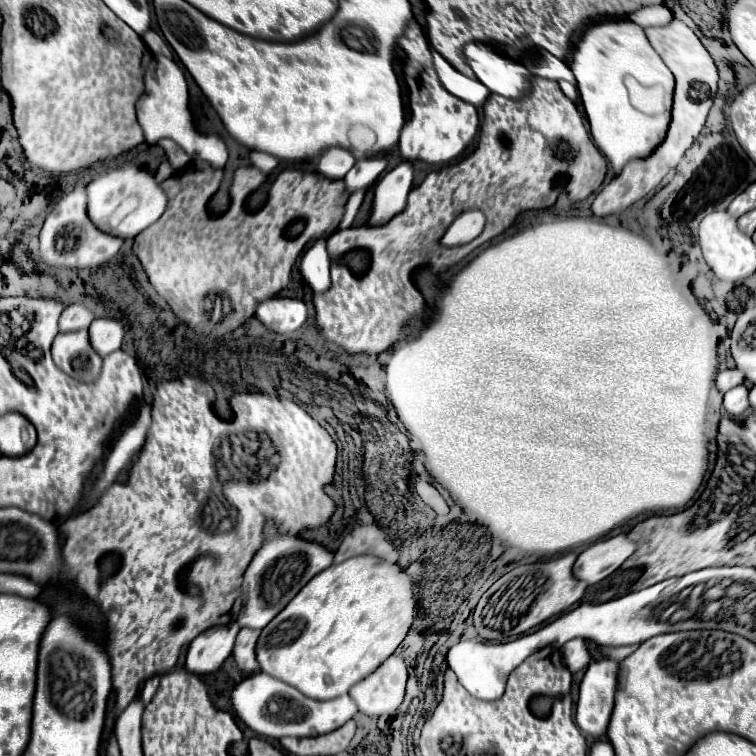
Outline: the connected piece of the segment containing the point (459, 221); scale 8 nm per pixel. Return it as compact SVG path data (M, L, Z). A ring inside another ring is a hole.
M479 209L463 211L447 229L441 239L441 245L463 245L473 241L485 227L485 215Z

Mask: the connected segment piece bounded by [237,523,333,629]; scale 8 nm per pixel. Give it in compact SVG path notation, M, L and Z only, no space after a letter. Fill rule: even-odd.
M267 523L265 535L267 541L253 557L245 573L245 581L243 581L245 605L237 617L237 623L241 627L263 629L293 599L293 595L305 587L309 579L313 579L317 573L321 573L333 563L333 553L329 553L325 547L311 541L301 541L297 535L293 537L279 535L273 523Z

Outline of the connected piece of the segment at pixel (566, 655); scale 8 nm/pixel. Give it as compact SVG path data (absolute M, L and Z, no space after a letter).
M573 639L569 643L563 645L563 659L565 659L565 665L571 673L579 671L579 669L585 669L591 661L591 655L585 647L585 641L583 639Z

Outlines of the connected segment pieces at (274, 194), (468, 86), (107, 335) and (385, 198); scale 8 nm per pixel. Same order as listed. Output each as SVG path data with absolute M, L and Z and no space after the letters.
M191 161L191 165L179 169L173 177L161 183L169 197L167 211L161 215L159 223L153 223L139 233L133 245L151 285L183 323L187 323L193 331L199 327L199 335L231 333L255 315L255 307L261 301L271 299L285 289L287 273L303 247L309 241L327 237L335 227L339 227L347 203L347 187L343 181L325 179L305 169L285 169L275 177L255 167L241 167L233 173L229 209L221 215L213 215L209 201L219 191L221 181L223 169L215 169L205 161Z
M433 51L433 65L437 71L437 77L443 85L443 89L447 89L451 95L479 107L485 103L489 89L477 81L477 79L469 79L463 73L459 73L453 65L449 65L437 51Z
M99 317L91 323L89 327L89 335L91 335L91 345L93 349L101 355L107 357L109 353L117 351L121 347L125 329L123 323L119 319L107 319L107 317Z
M399 163L393 171L389 171L373 191L373 207L367 221L367 227L381 227L389 223L395 215L405 209L407 195L413 183L413 167L411 163Z

